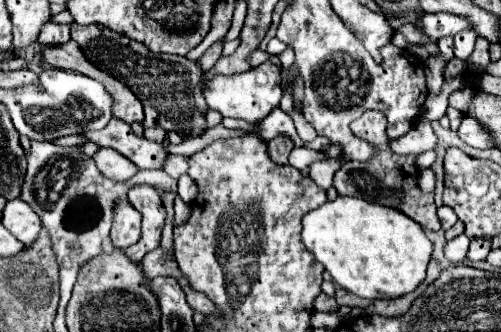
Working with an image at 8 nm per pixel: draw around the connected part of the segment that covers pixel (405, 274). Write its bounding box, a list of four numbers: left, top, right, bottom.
[302,196,432,298]

